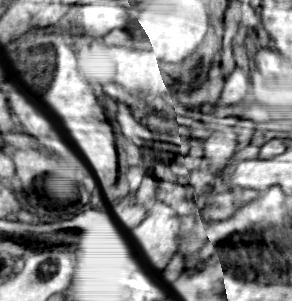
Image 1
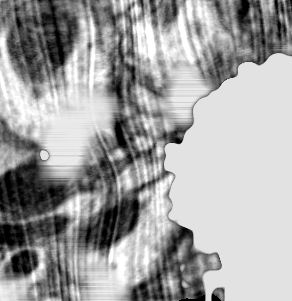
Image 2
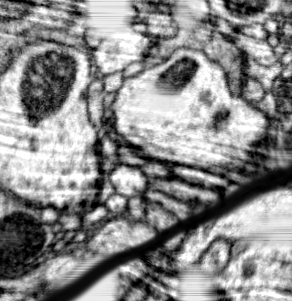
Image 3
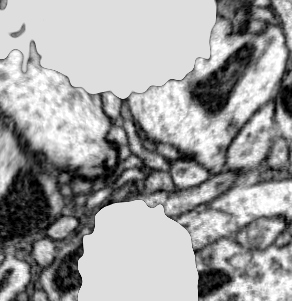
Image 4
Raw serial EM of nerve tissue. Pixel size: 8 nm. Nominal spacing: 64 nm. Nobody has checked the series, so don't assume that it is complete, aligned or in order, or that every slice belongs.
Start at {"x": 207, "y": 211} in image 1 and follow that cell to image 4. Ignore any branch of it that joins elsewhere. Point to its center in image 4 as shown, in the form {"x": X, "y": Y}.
{"x": 261, "y": 234}

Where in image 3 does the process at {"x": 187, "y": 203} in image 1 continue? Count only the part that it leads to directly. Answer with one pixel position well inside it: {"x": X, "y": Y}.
{"x": 160, "y": 218}

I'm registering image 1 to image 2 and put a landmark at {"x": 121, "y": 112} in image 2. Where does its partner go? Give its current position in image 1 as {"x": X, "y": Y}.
{"x": 117, "y": 144}

